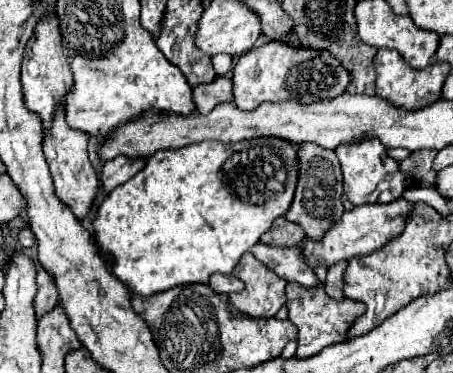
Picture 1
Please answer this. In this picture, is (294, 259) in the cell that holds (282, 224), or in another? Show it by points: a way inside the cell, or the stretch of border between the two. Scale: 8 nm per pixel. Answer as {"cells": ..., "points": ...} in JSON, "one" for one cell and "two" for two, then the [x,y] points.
{"cells":"two","points":[[260,242],[265,243],[266,245],[271,245],[273,248],[292,248],[295,246],[301,246]]}

